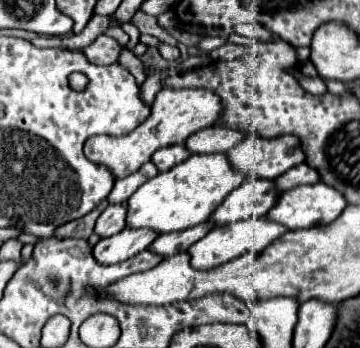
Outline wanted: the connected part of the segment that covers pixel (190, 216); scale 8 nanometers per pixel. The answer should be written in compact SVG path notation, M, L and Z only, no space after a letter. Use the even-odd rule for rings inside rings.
M226 153L190 155L184 163L178 163L170 171L164 171L154 179L146 181L128 199L128 227L148 227L156 233L182 231L194 227L198 223L208 221L214 209L244 181L246 175L230 165Z

